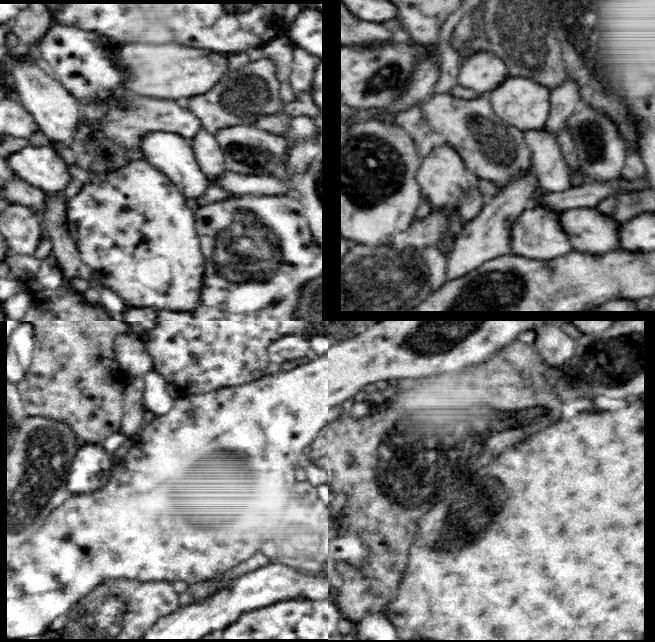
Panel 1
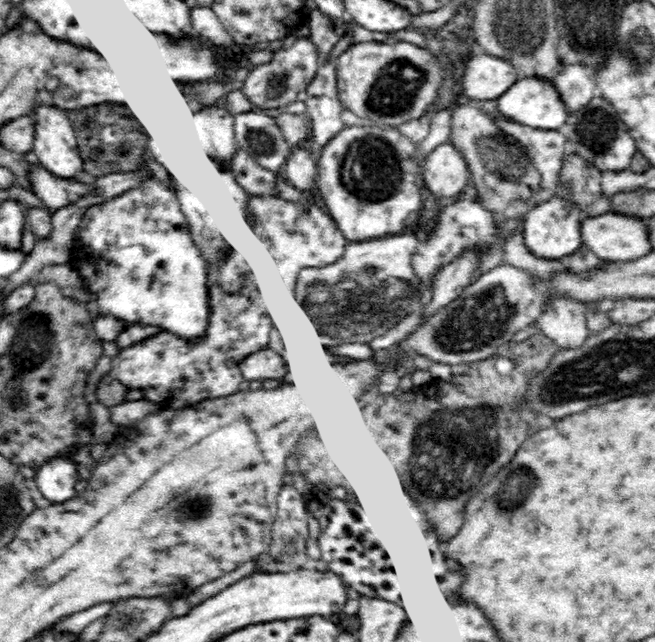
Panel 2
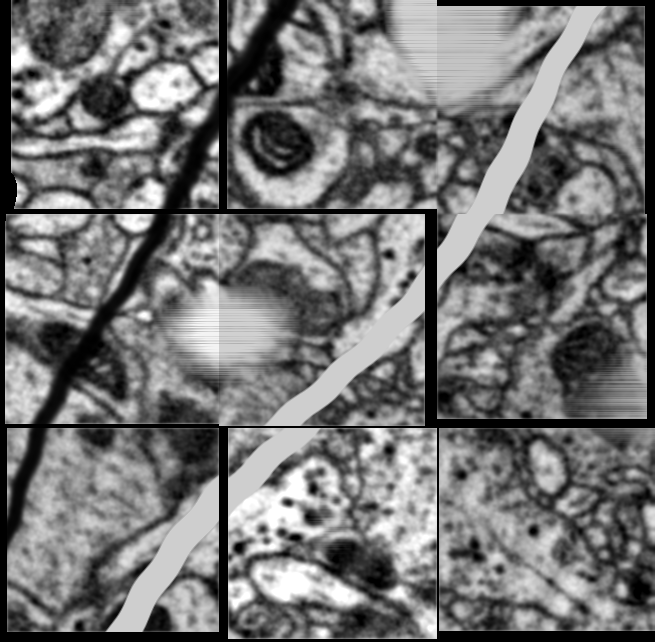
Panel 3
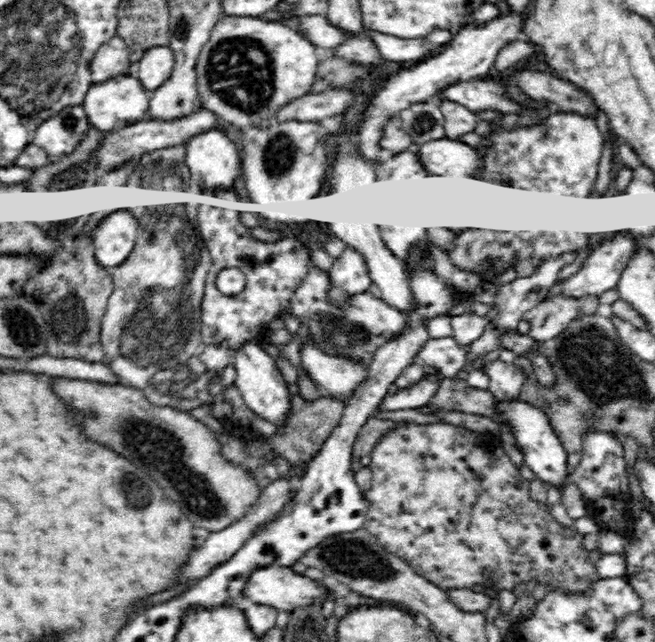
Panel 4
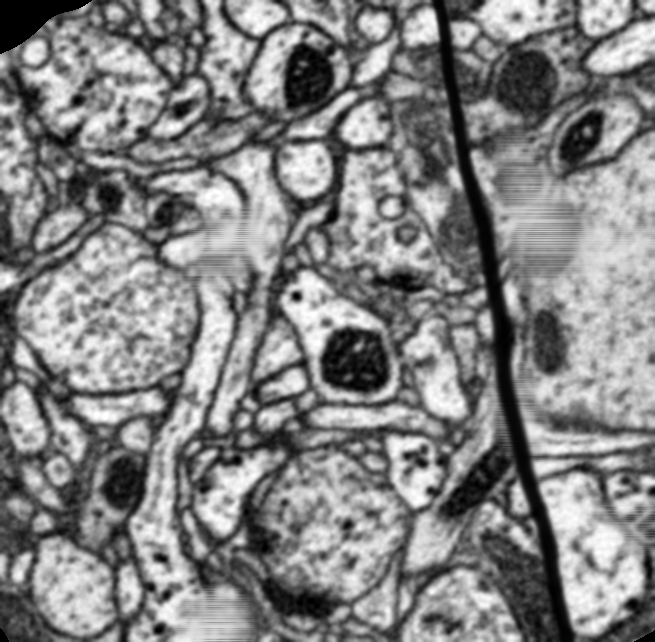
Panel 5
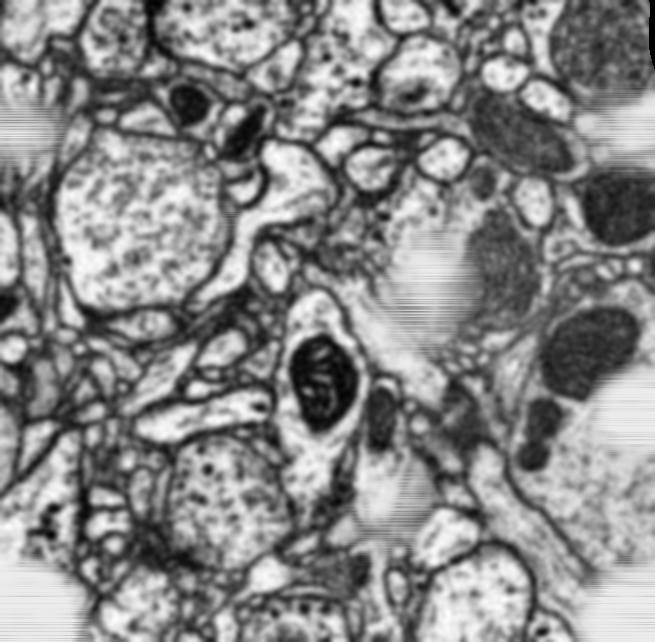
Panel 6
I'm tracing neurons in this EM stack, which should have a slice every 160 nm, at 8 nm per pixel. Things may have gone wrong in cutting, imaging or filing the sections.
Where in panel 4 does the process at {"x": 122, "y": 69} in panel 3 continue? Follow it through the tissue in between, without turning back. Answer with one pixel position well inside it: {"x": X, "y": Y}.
{"x": 110, "y": 59}

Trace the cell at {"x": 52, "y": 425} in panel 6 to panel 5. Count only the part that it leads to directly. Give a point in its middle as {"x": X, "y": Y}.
{"x": 131, "y": 590}

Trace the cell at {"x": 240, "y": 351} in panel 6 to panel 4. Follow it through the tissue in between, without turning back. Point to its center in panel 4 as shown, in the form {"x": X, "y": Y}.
{"x": 365, "y": 321}

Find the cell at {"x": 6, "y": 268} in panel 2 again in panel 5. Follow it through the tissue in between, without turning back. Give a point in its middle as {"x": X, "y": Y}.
{"x": 115, "y": 411}

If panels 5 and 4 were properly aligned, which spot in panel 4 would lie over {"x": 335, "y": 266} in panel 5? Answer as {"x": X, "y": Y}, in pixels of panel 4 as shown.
{"x": 303, "y": 278}

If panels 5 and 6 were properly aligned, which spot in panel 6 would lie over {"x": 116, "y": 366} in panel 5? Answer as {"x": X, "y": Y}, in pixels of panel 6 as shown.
{"x": 112, "y": 265}

